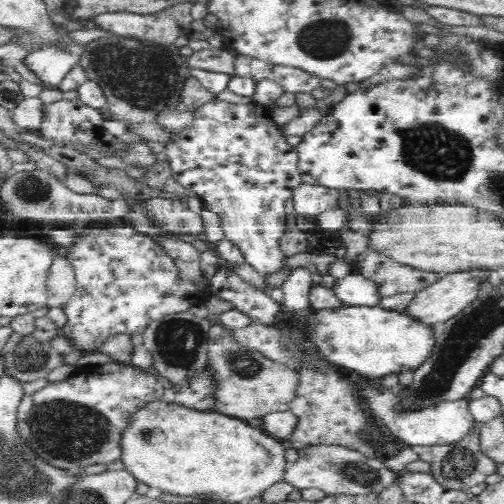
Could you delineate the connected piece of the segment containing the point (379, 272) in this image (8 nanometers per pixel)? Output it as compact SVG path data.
M371 246L358 252L351 264L355 272L376 284L381 297L406 293L415 295L444 277L443 273L434 270L422 270L410 263L398 262Z

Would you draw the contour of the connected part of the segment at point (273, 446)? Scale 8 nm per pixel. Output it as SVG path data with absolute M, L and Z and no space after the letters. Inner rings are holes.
M152 402L140 410L132 428L124 432L122 462L128 471L148 486L177 496L208 496L218 502L246 503L266 492L269 486L282 481L286 468L283 440L268 434L263 428L254 428L244 421L220 412L196 412L182 406Z

